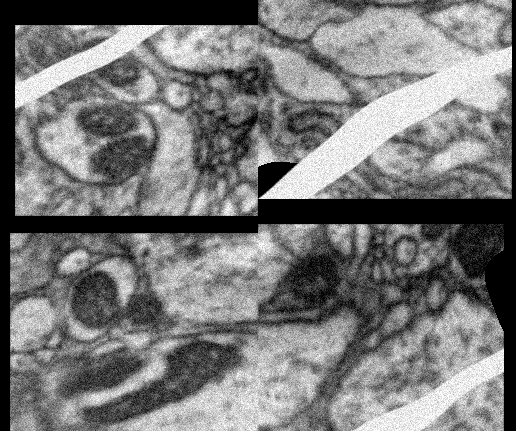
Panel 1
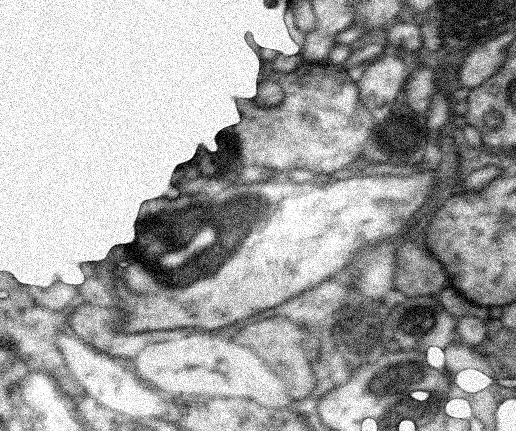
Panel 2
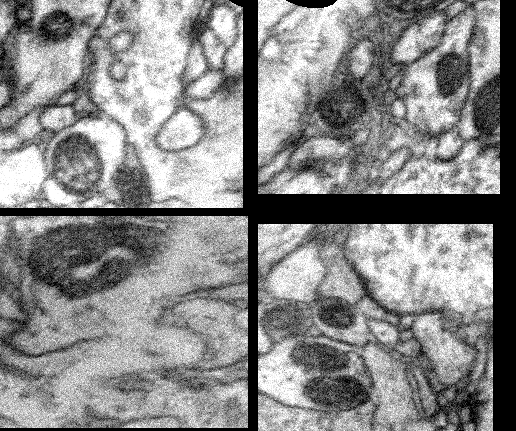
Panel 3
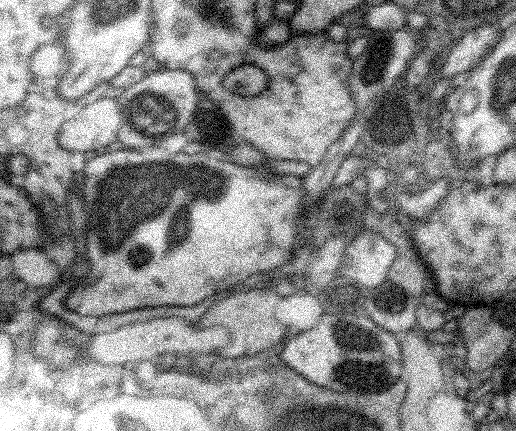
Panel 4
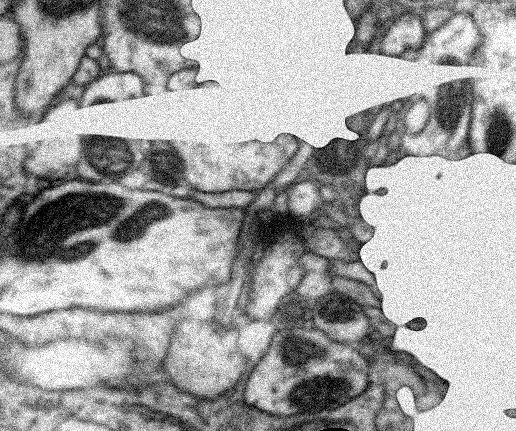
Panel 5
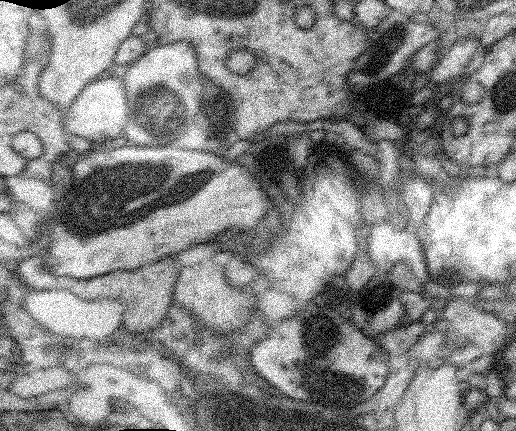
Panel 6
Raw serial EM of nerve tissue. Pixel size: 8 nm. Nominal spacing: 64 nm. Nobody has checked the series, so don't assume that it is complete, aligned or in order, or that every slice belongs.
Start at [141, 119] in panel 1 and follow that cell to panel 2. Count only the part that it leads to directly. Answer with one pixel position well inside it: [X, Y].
[396, 396]

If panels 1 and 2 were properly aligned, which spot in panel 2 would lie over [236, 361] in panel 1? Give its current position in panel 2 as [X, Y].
[284, 209]

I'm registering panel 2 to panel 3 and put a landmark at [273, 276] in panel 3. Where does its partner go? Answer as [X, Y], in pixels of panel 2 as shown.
[347, 266]

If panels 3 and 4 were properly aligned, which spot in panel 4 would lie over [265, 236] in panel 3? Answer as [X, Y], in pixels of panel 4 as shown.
[336, 212]

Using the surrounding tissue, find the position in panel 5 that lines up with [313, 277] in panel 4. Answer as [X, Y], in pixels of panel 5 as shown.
[263, 297]

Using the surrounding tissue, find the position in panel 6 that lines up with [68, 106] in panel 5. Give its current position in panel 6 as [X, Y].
[107, 86]

